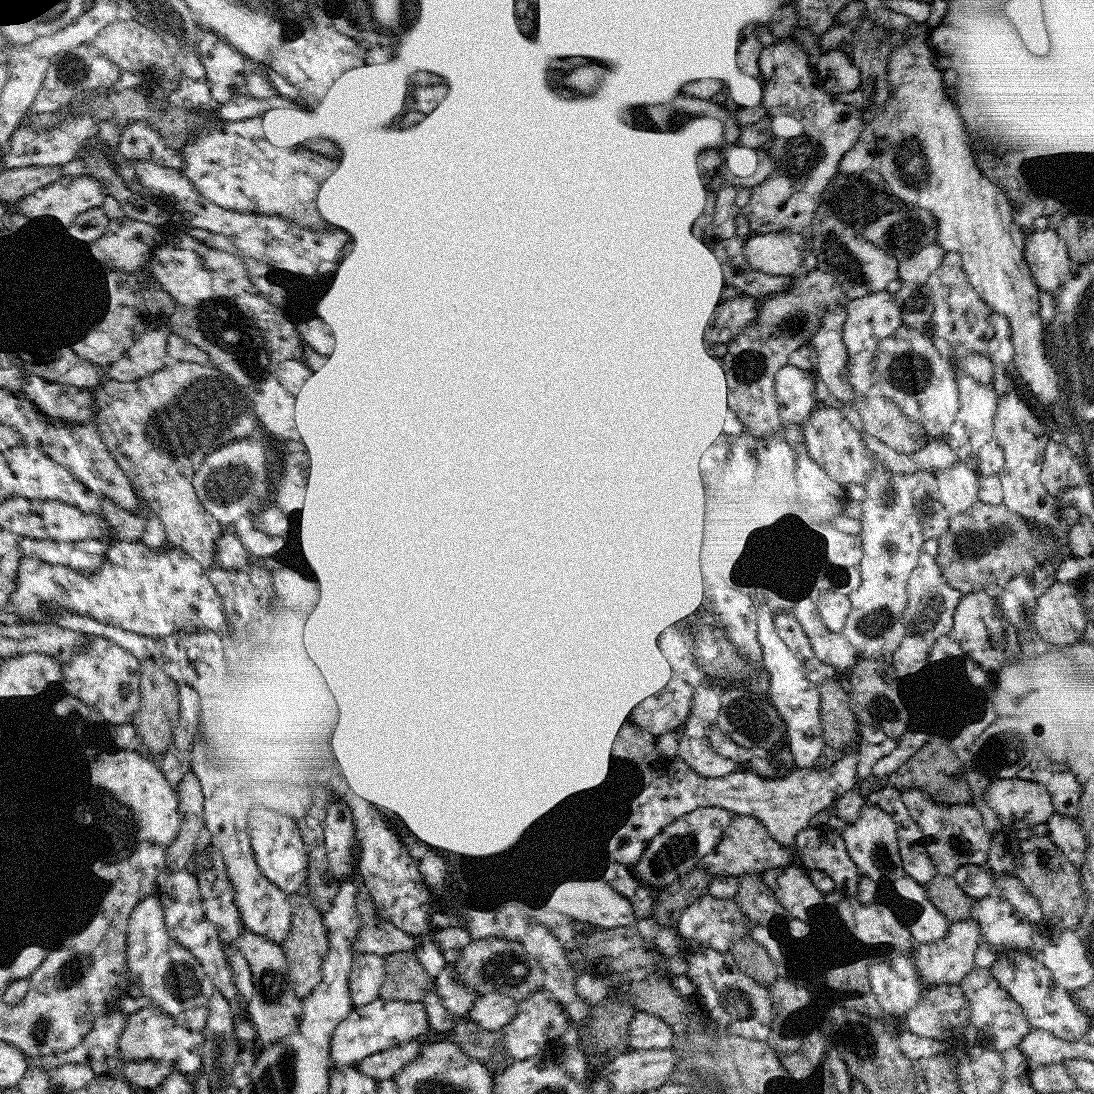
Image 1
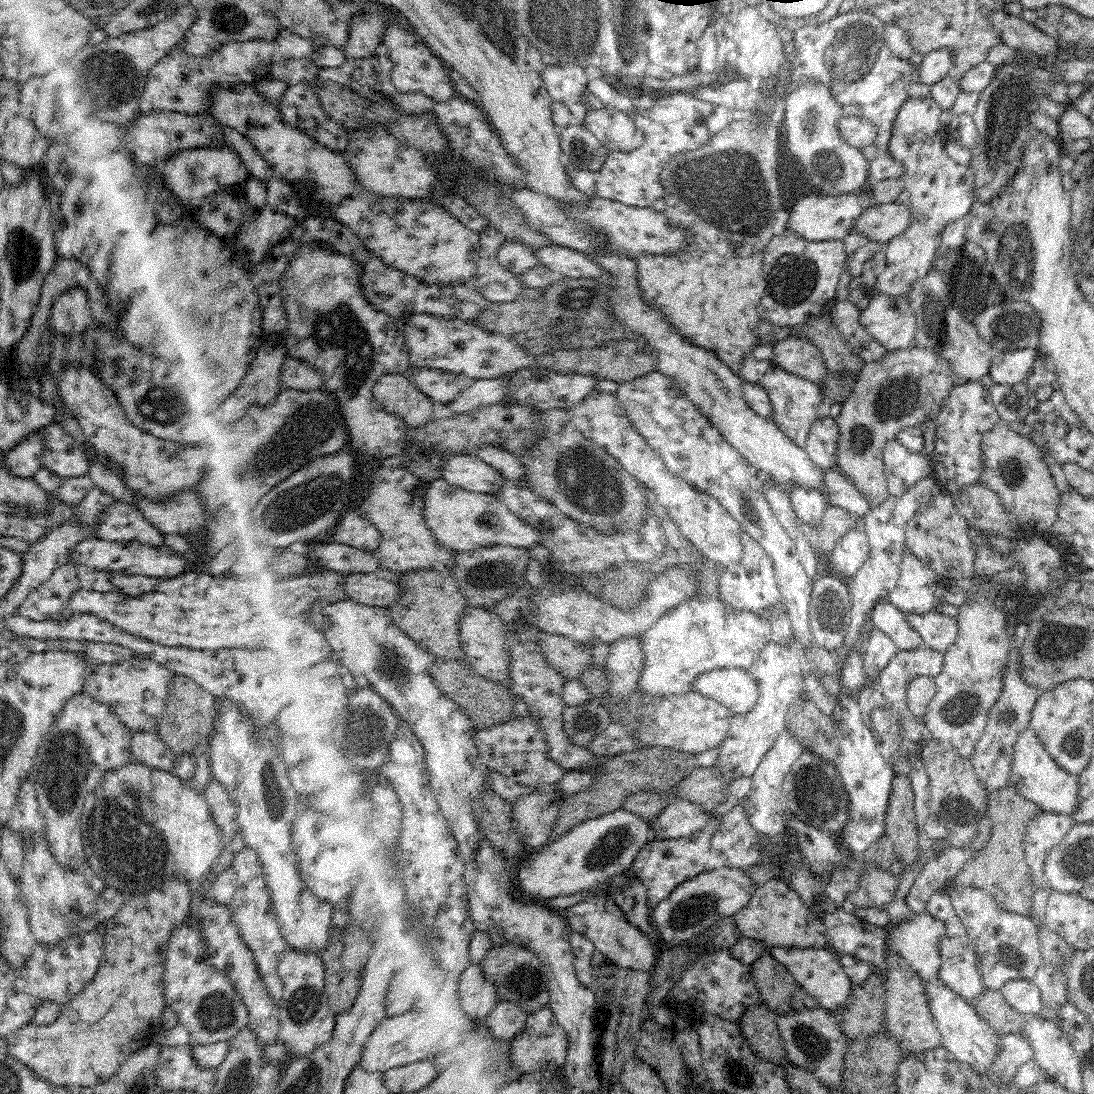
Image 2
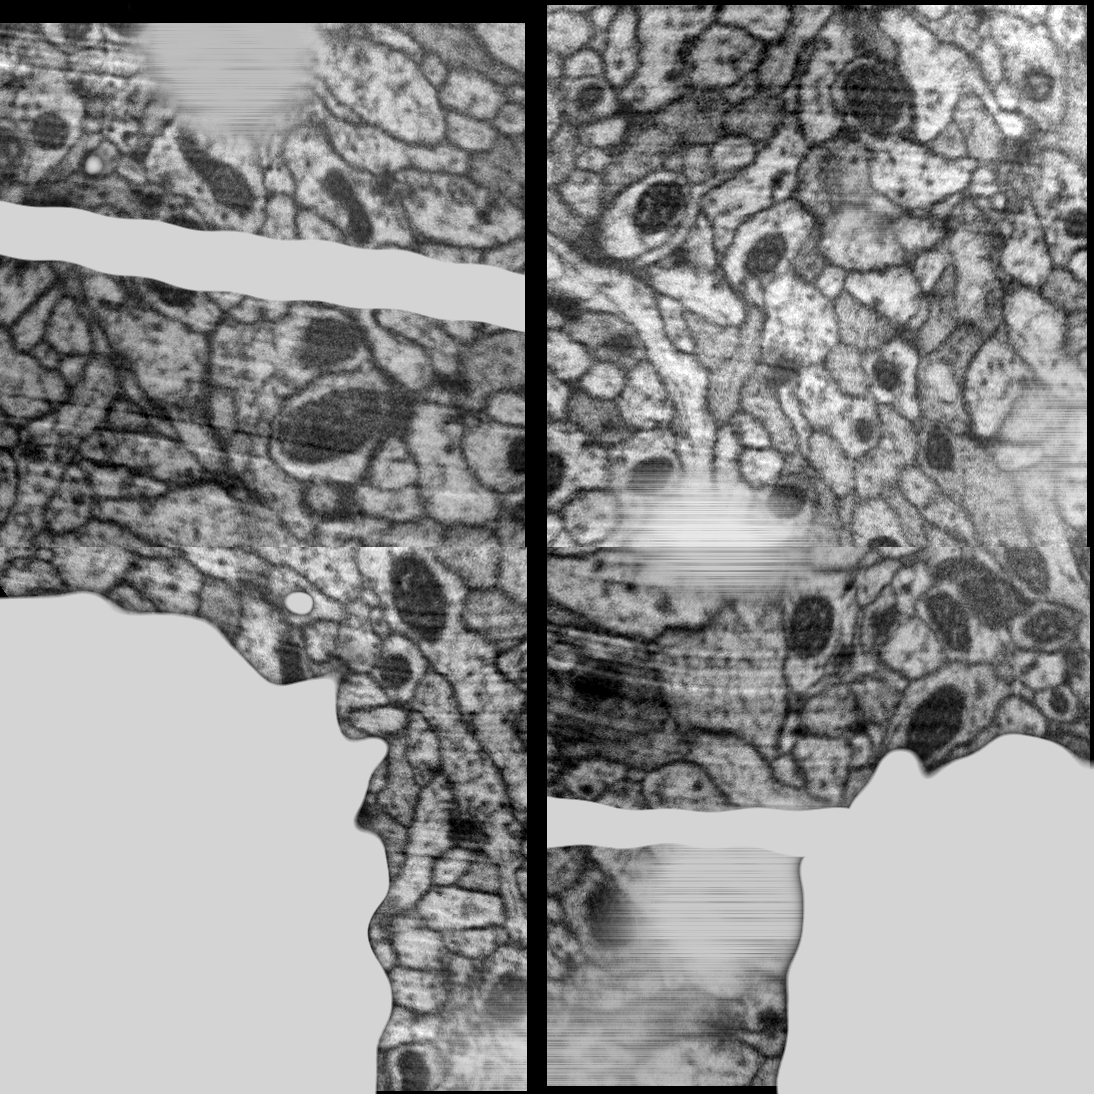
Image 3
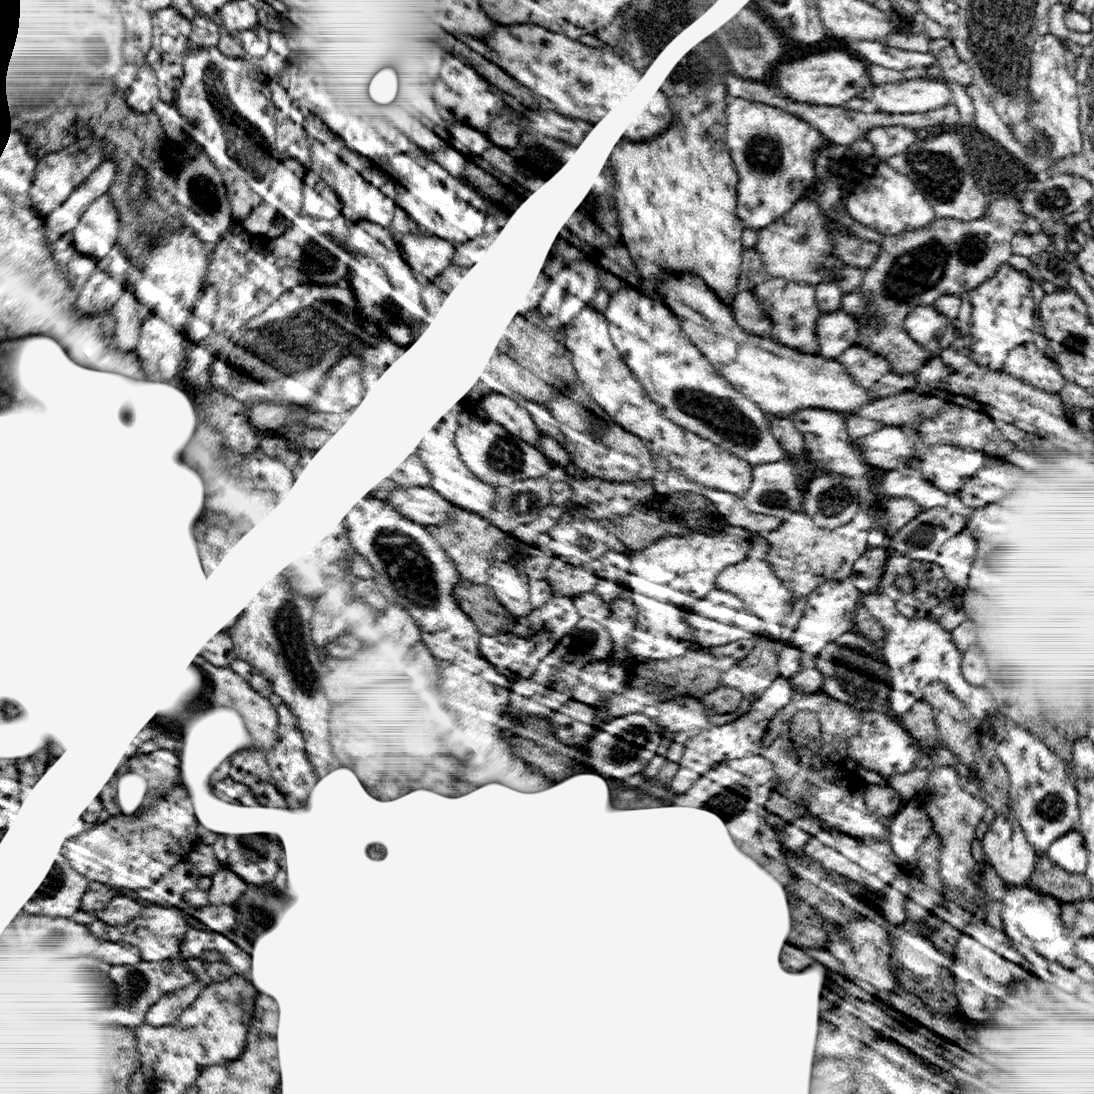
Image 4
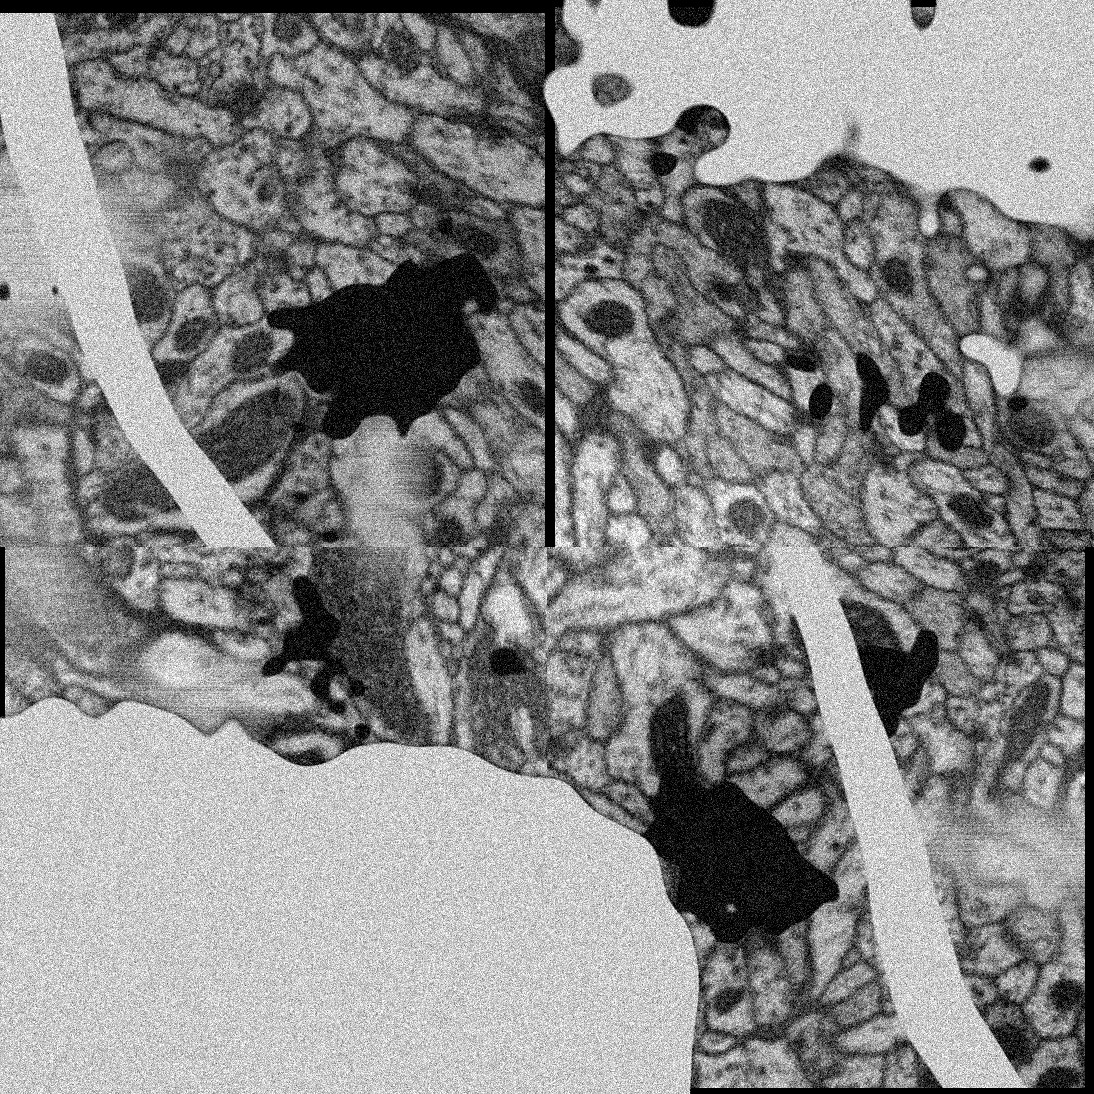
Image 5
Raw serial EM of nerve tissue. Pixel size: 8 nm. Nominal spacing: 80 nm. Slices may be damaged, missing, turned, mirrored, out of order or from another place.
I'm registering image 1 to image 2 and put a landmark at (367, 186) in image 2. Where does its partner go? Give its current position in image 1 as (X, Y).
(216, 195)

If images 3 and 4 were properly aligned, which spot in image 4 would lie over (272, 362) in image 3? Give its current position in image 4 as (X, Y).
(258, 275)

